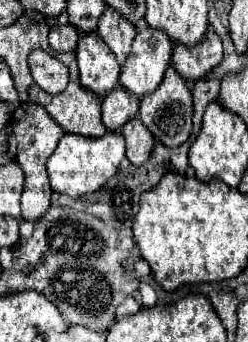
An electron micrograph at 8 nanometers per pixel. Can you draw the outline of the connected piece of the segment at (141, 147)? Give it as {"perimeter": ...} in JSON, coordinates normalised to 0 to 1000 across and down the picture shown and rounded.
{"perimeter":[[[536,345],[488,374],[488,398],[512,415],[520,474],[544,485],[569,485],[577,474],[593,474],[593,462],[625,427],[625,409],[617,409],[609,386],[593,380],[593,368],[560,345]]]}

